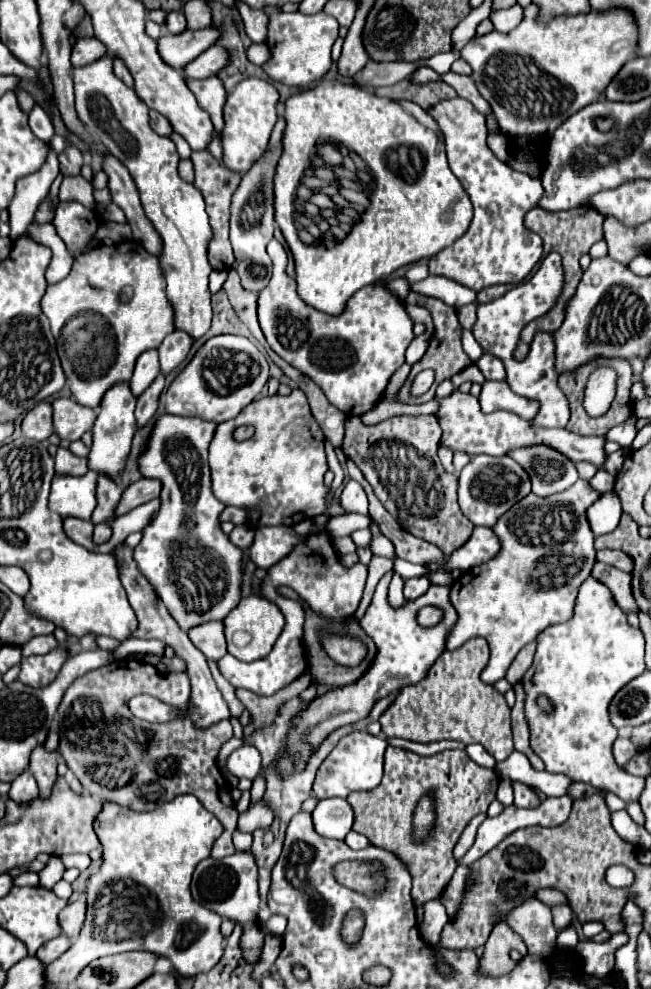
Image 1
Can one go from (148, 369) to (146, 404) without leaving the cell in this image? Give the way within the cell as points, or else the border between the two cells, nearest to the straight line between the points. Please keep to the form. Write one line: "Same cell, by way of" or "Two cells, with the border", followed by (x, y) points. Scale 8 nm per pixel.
Two cells, with the border (136, 397), (139, 397), (153, 383), (153, 380), (156, 379), (160, 371)

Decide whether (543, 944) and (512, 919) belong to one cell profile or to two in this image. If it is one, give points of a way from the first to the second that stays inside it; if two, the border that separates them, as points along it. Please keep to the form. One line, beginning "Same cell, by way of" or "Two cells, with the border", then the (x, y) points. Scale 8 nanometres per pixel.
Same cell, by way of (527, 933)

